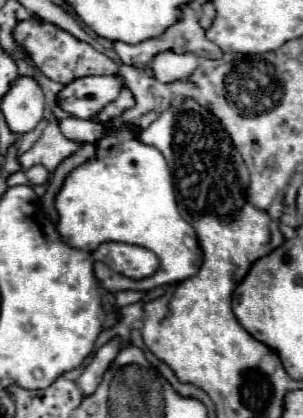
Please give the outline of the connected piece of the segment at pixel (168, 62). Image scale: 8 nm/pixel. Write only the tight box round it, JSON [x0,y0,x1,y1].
[151,51,198,84]

